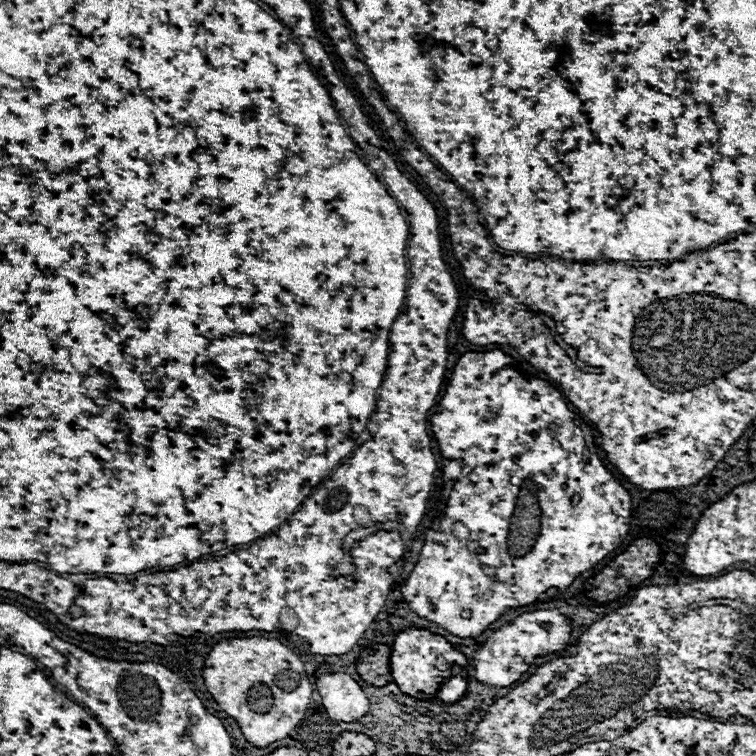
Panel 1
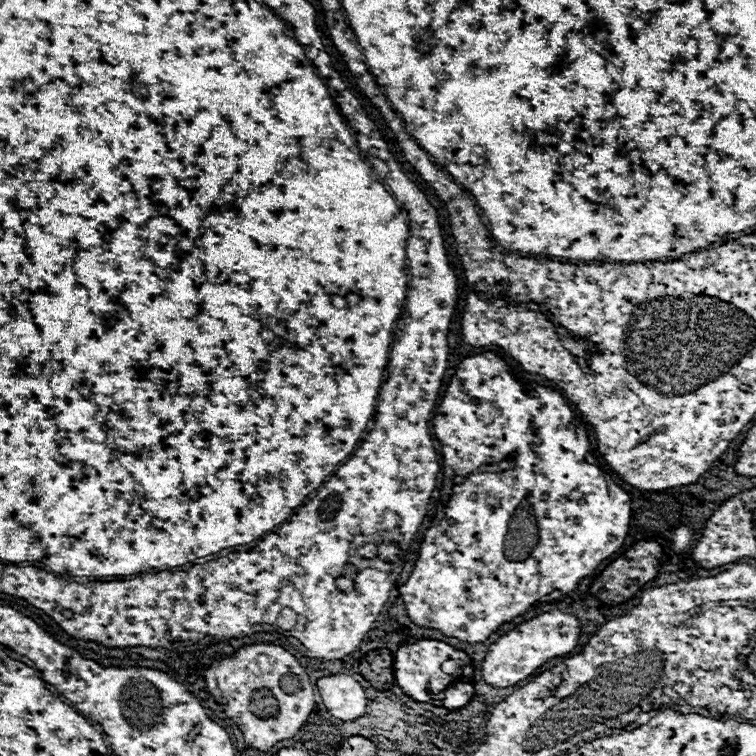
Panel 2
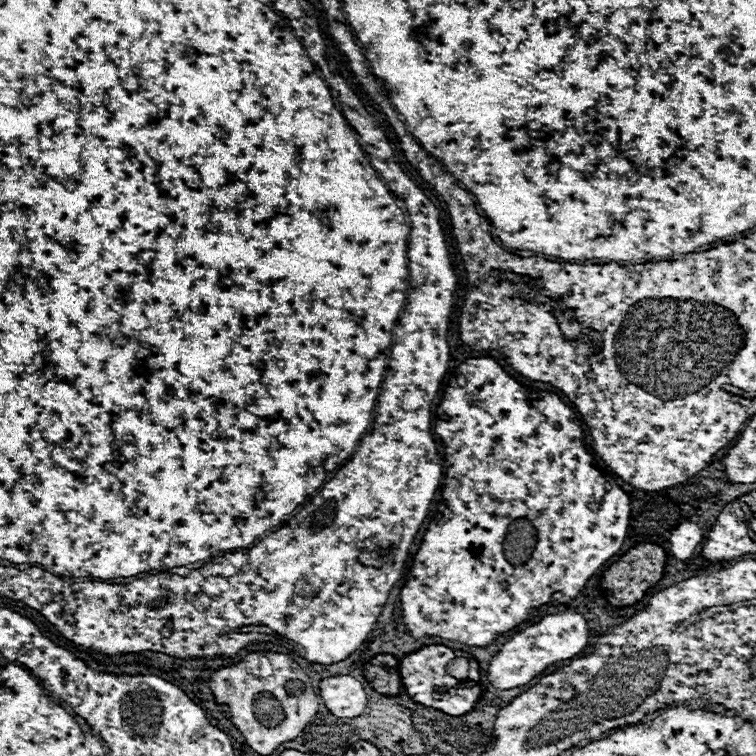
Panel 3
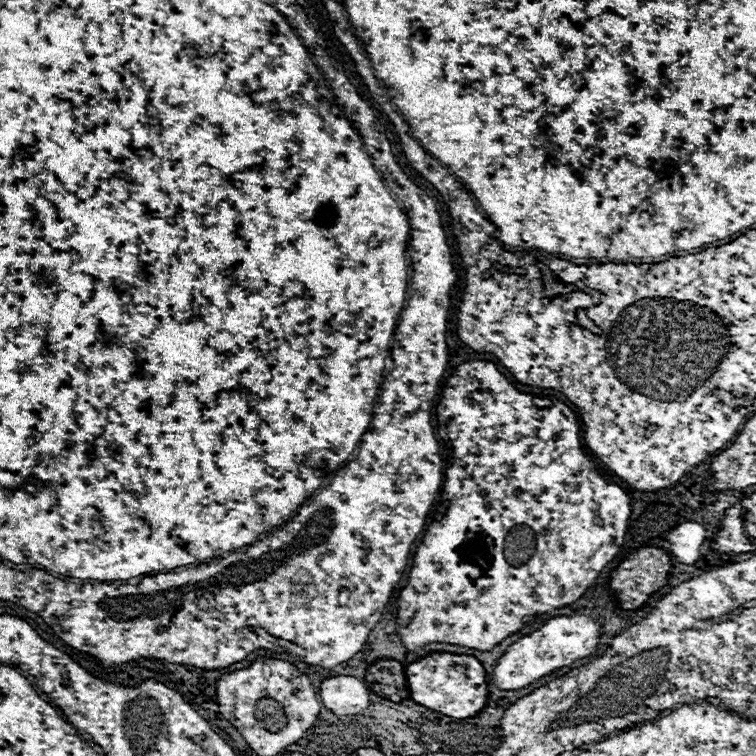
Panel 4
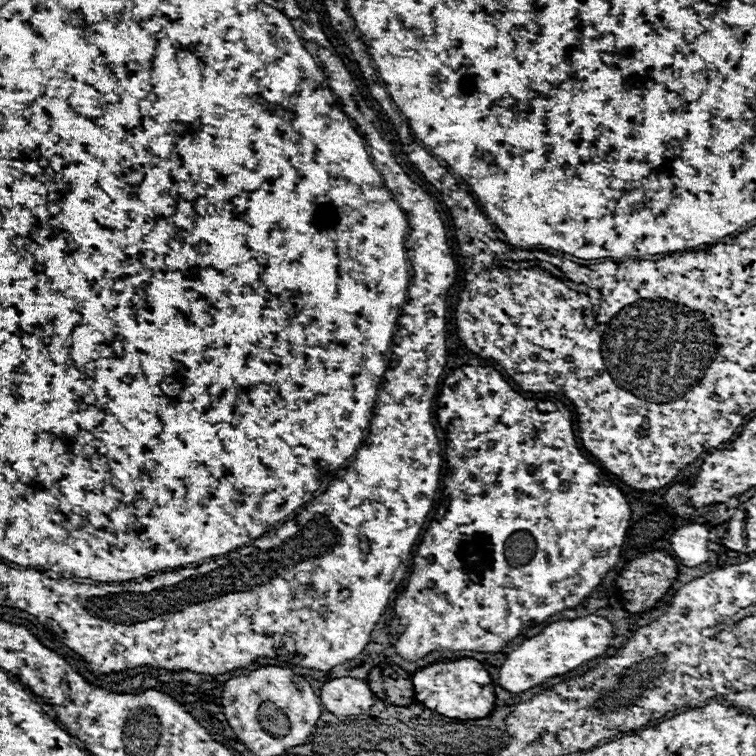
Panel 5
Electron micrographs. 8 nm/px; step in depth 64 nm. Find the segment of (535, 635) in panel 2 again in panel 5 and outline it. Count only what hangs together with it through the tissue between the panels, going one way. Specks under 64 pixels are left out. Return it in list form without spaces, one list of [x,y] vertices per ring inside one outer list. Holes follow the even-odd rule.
[[[584,616],[584,618],[576,618],[576,620],[558,620],[558,622],[552,622],[548,624],[538,636],[532,636],[528,640],[524,640],[520,646],[516,646],[504,660],[500,672],[498,672],[498,684],[508,690],[508,692],[524,692],[532,686],[538,686],[542,684],[544,680],[548,678],[554,678],[554,676],[560,676],[560,674],[566,674],[578,666],[582,666],[584,662],[588,660],[594,660],[598,656],[602,656],[612,644],[610,640],[614,638],[614,628],[612,628],[612,622],[602,618],[602,616]]]

